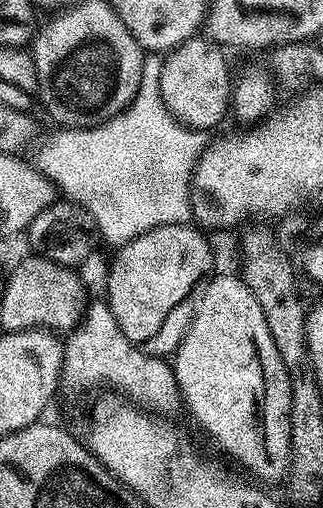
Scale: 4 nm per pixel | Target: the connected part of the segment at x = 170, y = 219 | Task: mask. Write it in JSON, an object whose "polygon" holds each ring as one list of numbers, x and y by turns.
{"polygon":[[150,52,143,57,138,95,122,113,98,126,55,129,55,134,48,135,46,139,43,137,36,146,38,171,56,187,63,199,82,207,90,214,101,241,106,241,105,245,111,246,110,248,128,244,136,240,136,236,157,226,182,222,186,224,192,218,190,181,194,175,194,166,208,145,208,138,203,131,191,130,189,126,177,122,172,112,168,112,160,96,162,60,163,55,158,52]]}

